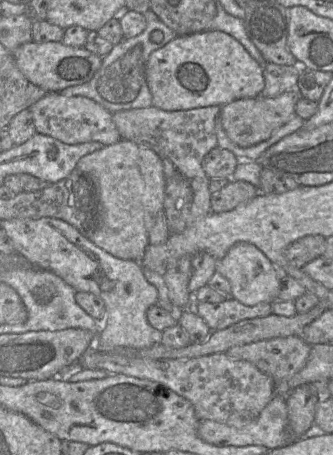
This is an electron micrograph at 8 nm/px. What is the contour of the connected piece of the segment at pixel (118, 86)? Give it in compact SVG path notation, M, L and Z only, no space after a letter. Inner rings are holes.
M137 45L105 70L97 85L104 99L111 103L128 103L138 96L146 70L142 53L142 45Z

